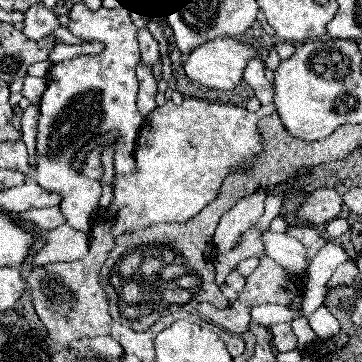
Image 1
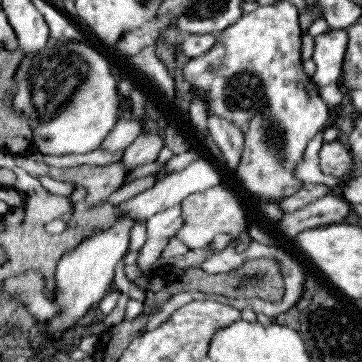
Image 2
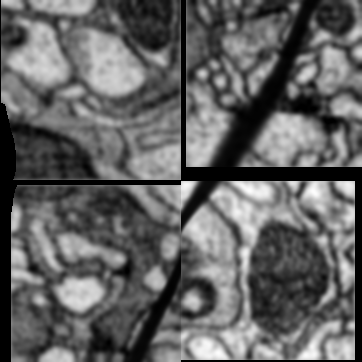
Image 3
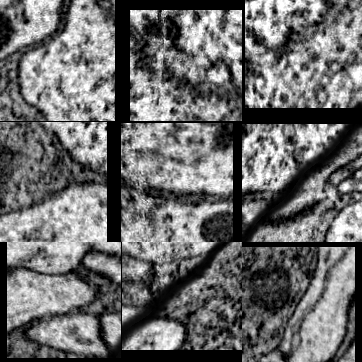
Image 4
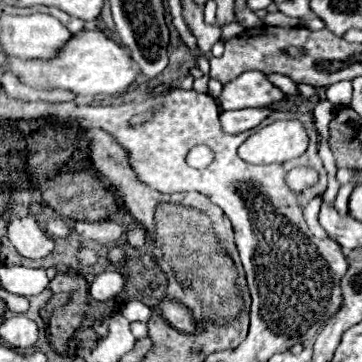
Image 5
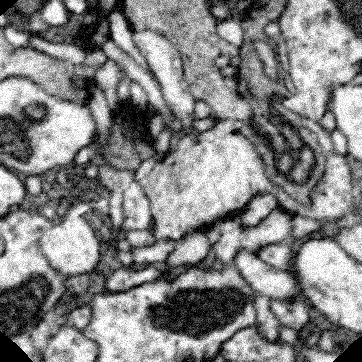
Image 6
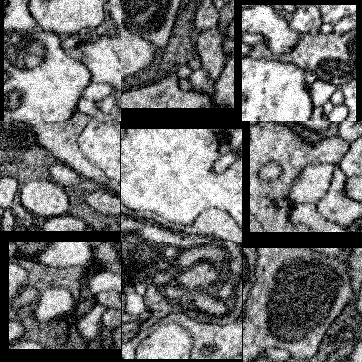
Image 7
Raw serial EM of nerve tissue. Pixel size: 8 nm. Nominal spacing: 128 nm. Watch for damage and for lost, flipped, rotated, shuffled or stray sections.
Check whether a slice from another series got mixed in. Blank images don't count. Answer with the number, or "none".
4

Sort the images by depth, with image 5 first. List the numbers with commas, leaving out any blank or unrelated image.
5, 3, 7, 1, 6, 2

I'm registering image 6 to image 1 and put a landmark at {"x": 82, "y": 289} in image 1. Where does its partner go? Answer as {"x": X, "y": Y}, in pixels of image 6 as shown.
{"x": 318, "y": 195}

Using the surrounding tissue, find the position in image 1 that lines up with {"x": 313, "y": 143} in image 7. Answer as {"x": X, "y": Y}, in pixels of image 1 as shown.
{"x": 56, "y": 152}

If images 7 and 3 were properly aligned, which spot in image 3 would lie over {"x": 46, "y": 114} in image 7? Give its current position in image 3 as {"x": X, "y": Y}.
{"x": 71, "y": 123}

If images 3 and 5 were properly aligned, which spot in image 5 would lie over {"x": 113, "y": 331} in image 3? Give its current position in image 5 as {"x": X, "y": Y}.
{"x": 71, "y": 311}

